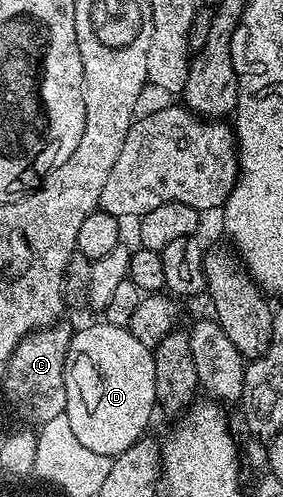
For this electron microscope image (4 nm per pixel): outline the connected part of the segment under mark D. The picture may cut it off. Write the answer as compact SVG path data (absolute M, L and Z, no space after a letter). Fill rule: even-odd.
M99 322L75 331L68 346L64 382L67 386L65 415L77 440L88 446L88 450L113 458L147 435L149 428L146 427L156 416L156 362L153 351L144 342L132 338L129 328Z

